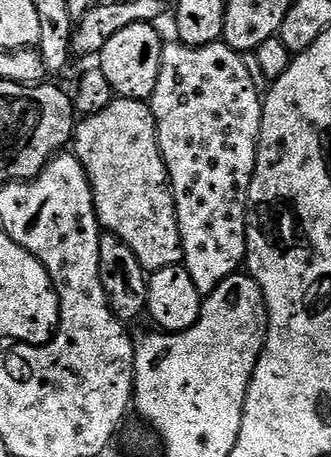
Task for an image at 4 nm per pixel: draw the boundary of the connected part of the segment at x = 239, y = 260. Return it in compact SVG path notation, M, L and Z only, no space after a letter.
M223 40L215 41L202 47L190 47L179 43L165 44L162 51L162 71L158 71L158 87L154 87L154 95L150 98L154 123L156 124L156 141L160 145L160 154L164 166L168 169L168 184L172 187L172 198L176 204L176 222L180 232L180 243L184 246L183 267L190 271L190 279L194 279L194 287L198 287L201 295L213 293L223 281L234 274L245 264L248 255L248 192L252 176L256 170L256 148L260 138L260 124L264 102L261 90L250 79L250 71L246 71L243 56L224 44Z

